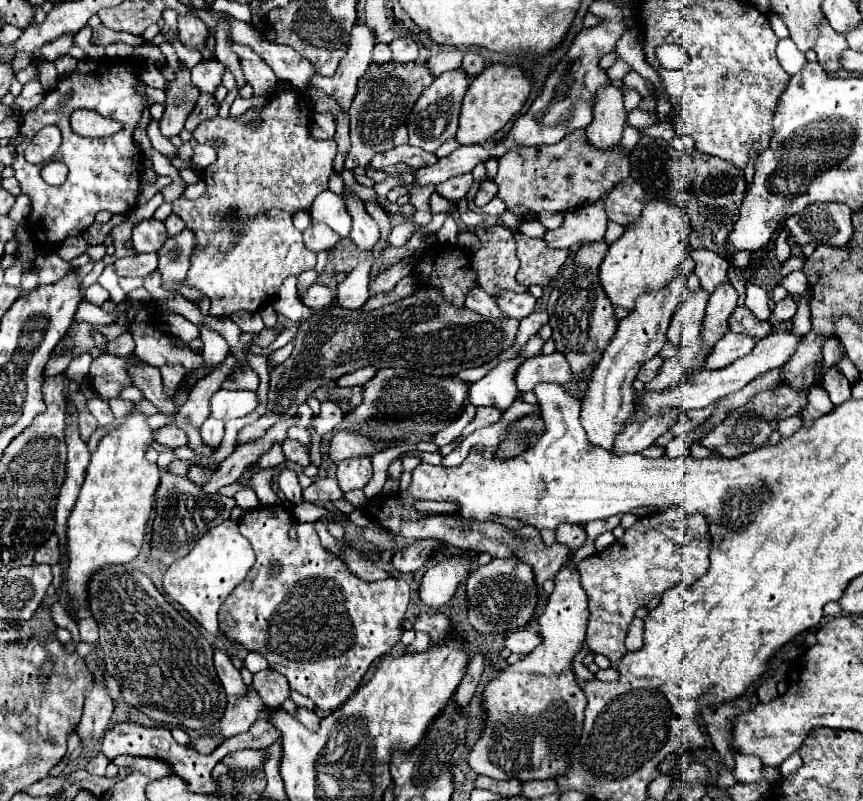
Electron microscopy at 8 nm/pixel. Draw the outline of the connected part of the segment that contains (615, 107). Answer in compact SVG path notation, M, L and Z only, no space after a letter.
M606 88L594 102L594 120L586 128L588 144L598 150L612 150L620 144L626 126L626 110L620 88Z

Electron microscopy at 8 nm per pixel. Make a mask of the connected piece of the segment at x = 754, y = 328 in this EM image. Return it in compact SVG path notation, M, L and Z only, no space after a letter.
M738 306L734 310L734 316L730 316L730 330L738 332L738 334L744 334L748 338L760 340L772 330L772 326L768 322L758 320L746 306Z

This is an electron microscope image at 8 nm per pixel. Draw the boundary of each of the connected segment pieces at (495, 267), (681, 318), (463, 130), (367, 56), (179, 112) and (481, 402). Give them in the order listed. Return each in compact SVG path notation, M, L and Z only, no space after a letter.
M502 226L474 232L482 242L480 250L472 254L472 268L478 274L478 284L486 292L508 288L514 292L528 292L528 288L518 284L514 278L520 262L516 258L516 242L512 232Z
M698 290L684 298L684 302L676 308L672 316L672 326L668 328L666 340L676 348L686 348L694 344L700 336L700 324L706 310L706 292Z
M502 64L488 66L482 74L478 74L470 82L468 92L462 100L456 142L462 146L484 144L522 110L528 94L530 94L530 78L518 66L502 66Z
M356 24L352 32L352 42L346 52L346 58L340 62L336 74L332 78L312 76L308 82L310 88L318 88L324 94L332 96L336 104L348 114L352 100L358 92L358 80L366 74L368 66L372 64L372 48L374 48L374 32L366 24Z
M180 68L176 72L176 80L168 82L166 90L166 112L160 122L160 132L166 138L178 136L184 128L184 122L194 108L196 100L200 96L200 90L192 84L190 72L186 68Z
M504 360L498 368L490 370L482 380L474 382L470 388L470 404L474 406L492 406L500 412L506 412L518 396L514 388L514 368L522 360Z

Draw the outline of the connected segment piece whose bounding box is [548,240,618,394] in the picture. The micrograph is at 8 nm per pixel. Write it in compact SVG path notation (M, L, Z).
M604 240L582 246L578 252L574 252L574 260L568 260L564 264L560 276L556 276L556 282L552 286L552 294L548 298L548 312L550 312L550 326L552 326L552 338L556 342L556 350L562 352L570 364L570 370L574 374L584 374L584 380L580 382L568 382L562 384L562 388L568 394L576 394L582 390L588 390L592 372L596 364L600 362L606 346L614 338L616 332L616 316L614 306L610 300L606 300L606 294L602 292L602 286L598 284L598 264L602 262L602 256L606 254L608 244Z

